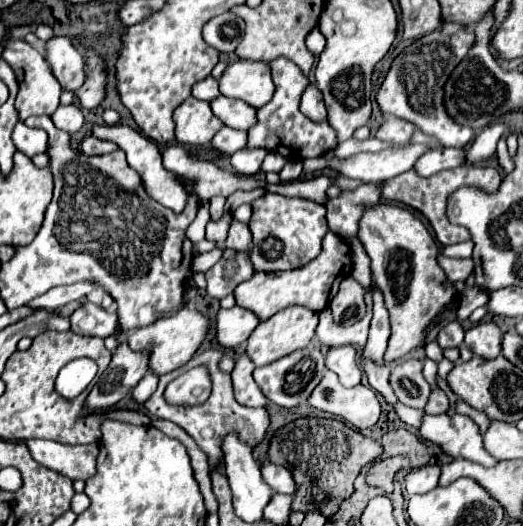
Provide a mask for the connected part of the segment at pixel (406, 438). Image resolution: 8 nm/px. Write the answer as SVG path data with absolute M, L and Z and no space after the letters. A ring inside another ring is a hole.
M406 429L388 431L382 437L382 447L384 447L384 451L396 451L396 455L408 457L410 469L418 469L422 465L428 465L428 461L430 461L428 445L418 435L406 431Z

